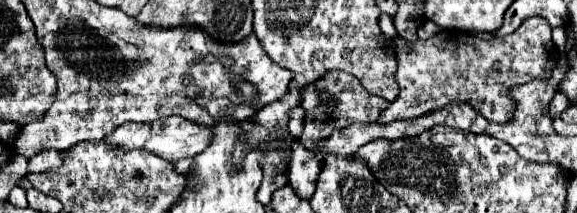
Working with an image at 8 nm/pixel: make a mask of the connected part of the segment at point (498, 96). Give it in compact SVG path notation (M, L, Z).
M530 17L514 33L490 41L460 31L442 31L426 41L418 39L414 43L394 37L398 61L396 83L400 85L400 95L380 113L376 123L386 125L396 119L414 119L454 101L468 101L488 121L506 123L512 117L512 101L506 99L508 87L532 79L548 79L552 67L556 67L560 59L550 31L552 27L548 27L546 19Z

